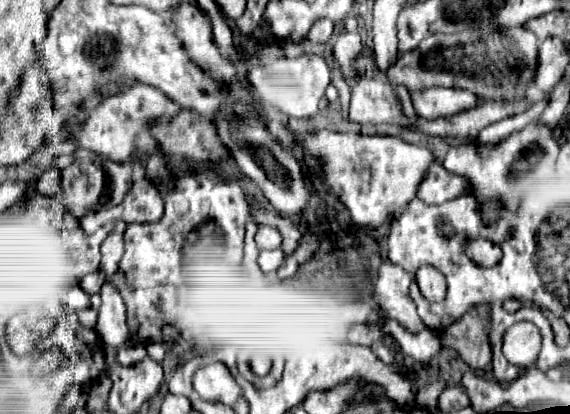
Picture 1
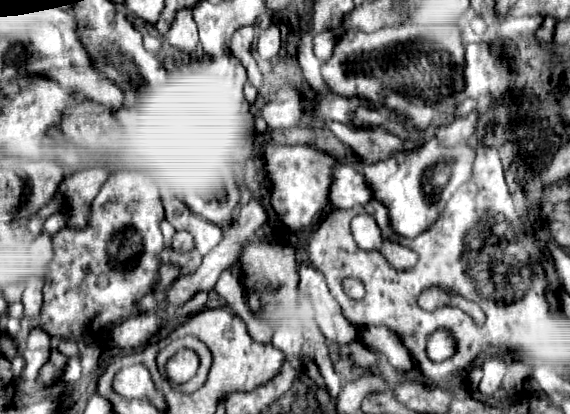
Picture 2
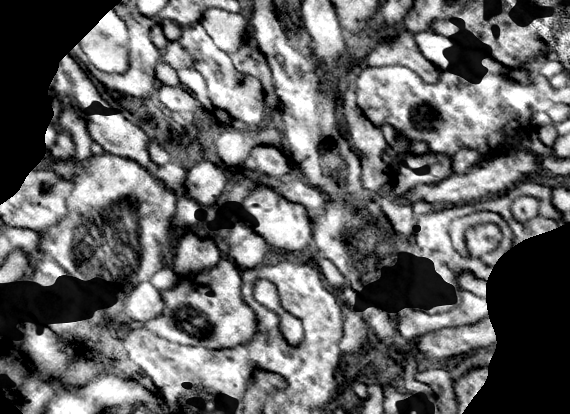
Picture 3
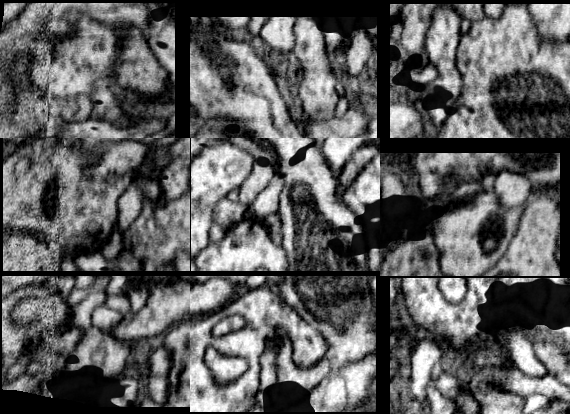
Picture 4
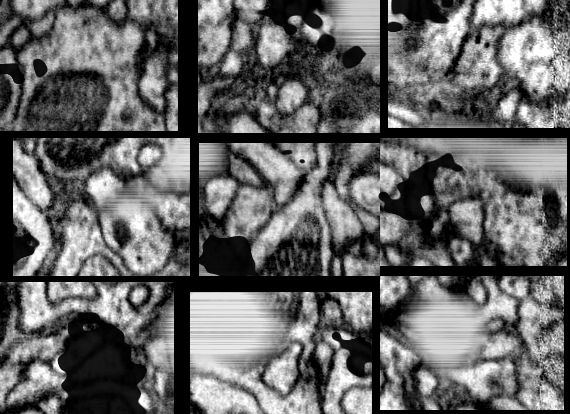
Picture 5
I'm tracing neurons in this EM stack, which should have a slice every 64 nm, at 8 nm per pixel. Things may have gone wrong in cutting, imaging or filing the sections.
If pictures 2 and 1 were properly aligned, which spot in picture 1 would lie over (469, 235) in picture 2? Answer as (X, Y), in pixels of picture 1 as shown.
(548, 233)

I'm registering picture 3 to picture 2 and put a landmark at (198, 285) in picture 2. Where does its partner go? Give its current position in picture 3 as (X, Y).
(411, 200)

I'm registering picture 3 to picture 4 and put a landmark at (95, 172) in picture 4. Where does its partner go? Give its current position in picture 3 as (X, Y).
(474, 15)

